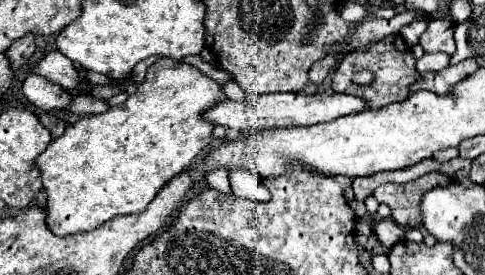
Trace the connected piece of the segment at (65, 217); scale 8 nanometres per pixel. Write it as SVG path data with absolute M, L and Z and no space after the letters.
M161 58L147 70L145 82L133 96L127 98L125 104L69 124L65 134L55 138L37 158L37 166L43 174L43 188L47 192L47 226L51 226L55 234L67 236L83 230L95 230L119 214L145 210L173 176L187 170L187 166L191 166L191 162L209 148L215 124L203 118L203 114L217 102L223 102L223 98L223 84L209 78L199 68L171 58Z

